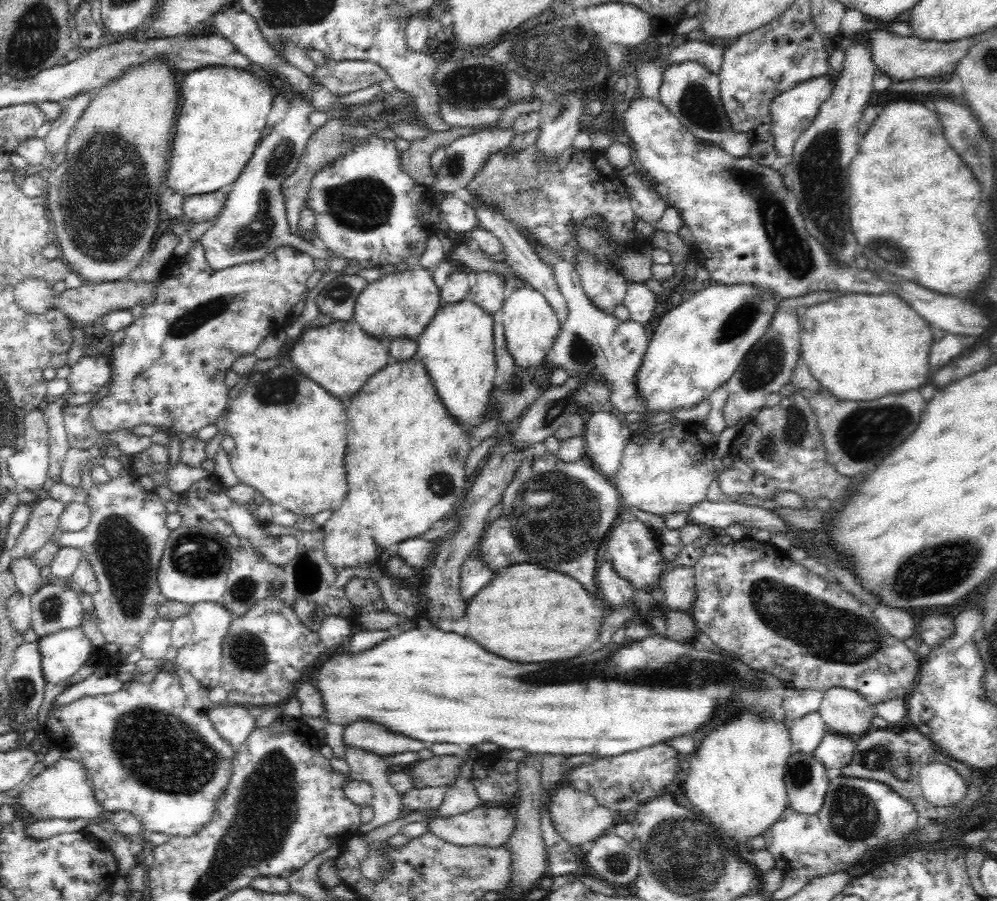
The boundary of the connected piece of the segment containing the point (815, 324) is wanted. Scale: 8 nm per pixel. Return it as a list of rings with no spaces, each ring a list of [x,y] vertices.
[[[846,293],[844,298],[839,298],[836,301],[821,303],[819,305],[813,305],[802,310],[799,315],[800,321],[800,338],[801,338],[801,359],[808,365],[811,375],[820,383],[822,389],[828,389],[838,400],[848,400],[852,402],[858,402],[865,400],[870,402],[872,400],[878,400],[886,396],[886,394],[902,393],[910,389],[918,389],[920,386],[931,381],[928,380],[928,368],[929,366],[929,353],[930,346],[932,344],[932,334],[928,330],[928,322],[922,320],[910,306],[908,302],[894,296],[894,294],[883,295],[870,295],[870,294],[854,294],[848,296],[850,293]]]

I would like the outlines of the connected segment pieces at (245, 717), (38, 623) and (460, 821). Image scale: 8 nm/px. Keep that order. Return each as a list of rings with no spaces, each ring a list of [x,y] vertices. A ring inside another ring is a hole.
[[[225,703],[212,705],[206,715],[220,738],[234,752],[240,750],[250,731],[254,729],[255,719],[246,706]]]
[[[48,584],[42,587],[31,597],[32,629],[36,635],[43,637],[79,627],[82,621],[83,608],[80,605],[75,588],[67,589],[62,584]]]
[[[482,804],[476,808],[456,813],[455,815],[439,815],[426,822],[427,831],[443,842],[456,846],[480,845],[495,847],[506,844],[514,826],[513,813],[500,805]]]

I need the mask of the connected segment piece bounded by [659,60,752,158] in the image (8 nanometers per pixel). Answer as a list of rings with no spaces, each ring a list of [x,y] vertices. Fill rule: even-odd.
[[[685,60],[668,68],[660,88],[659,100],[699,140],[722,147],[734,158],[746,158],[752,143],[746,136],[734,133],[729,126],[720,101],[719,82],[717,74],[706,69],[700,61]]]

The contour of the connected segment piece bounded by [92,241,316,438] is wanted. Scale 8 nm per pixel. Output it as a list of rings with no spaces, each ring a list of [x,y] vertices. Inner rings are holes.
[[[200,241],[194,242],[187,254],[170,258],[155,283],[151,303],[124,329],[125,338],[113,349],[116,358],[113,382],[110,393],[99,399],[92,410],[94,427],[110,433],[152,424],[196,438],[200,428],[214,424],[218,416],[225,414],[230,403],[225,374],[238,358],[253,354],[262,342],[262,314],[264,322],[266,318],[274,322],[286,318],[294,306],[301,306],[305,286],[316,272],[314,260],[310,253],[283,244],[262,260],[214,272],[206,262]]]

